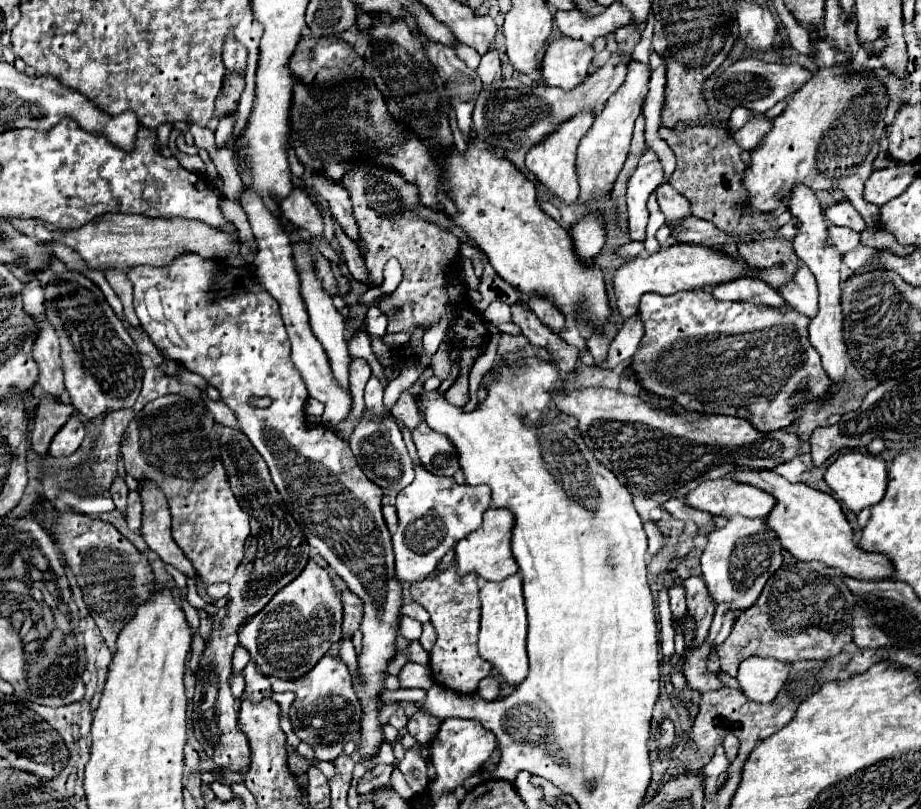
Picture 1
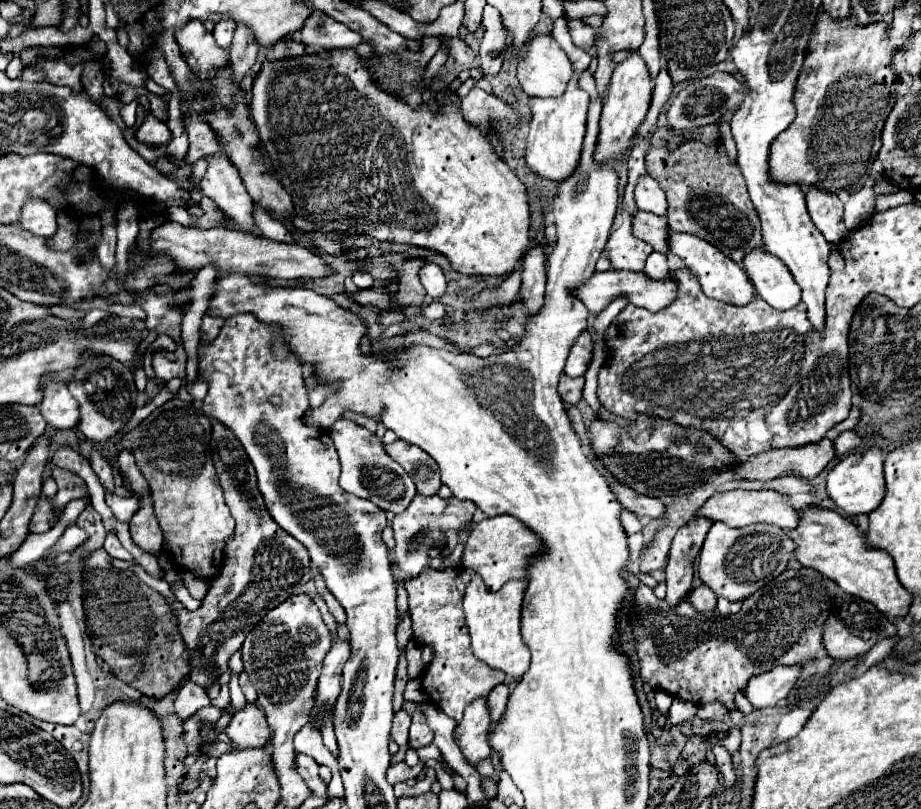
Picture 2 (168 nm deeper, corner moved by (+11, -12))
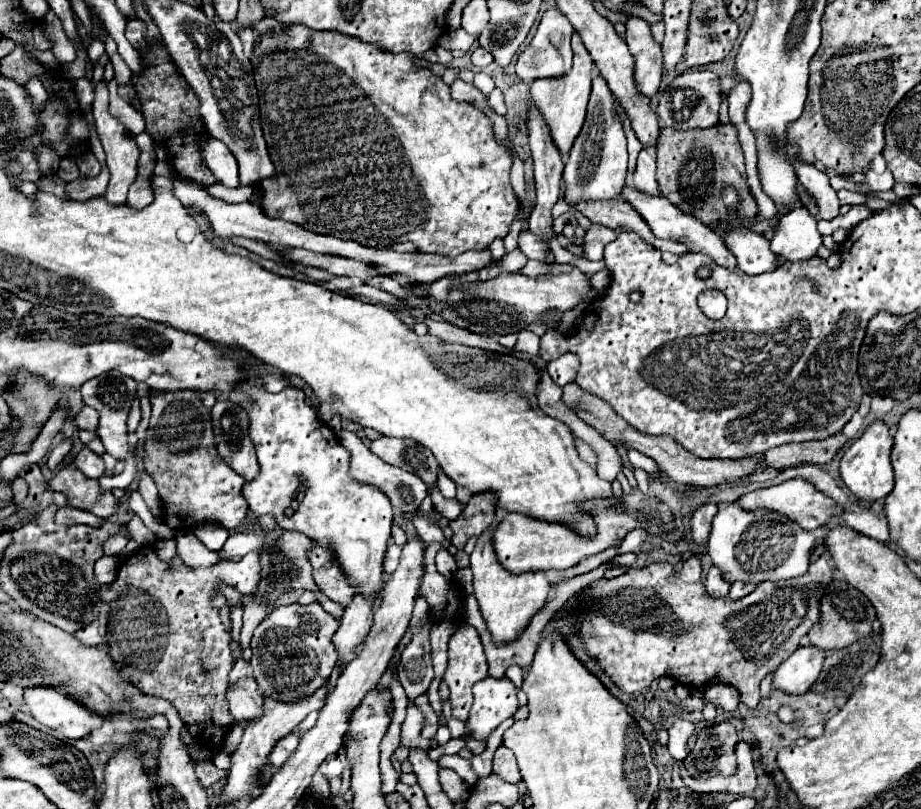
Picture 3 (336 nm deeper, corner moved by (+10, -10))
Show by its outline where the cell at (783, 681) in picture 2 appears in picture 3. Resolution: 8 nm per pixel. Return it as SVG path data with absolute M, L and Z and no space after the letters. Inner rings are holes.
M799 647L787 661L783 661L775 673L771 689L797 695L809 691L809 687L819 677L825 651L817 647Z

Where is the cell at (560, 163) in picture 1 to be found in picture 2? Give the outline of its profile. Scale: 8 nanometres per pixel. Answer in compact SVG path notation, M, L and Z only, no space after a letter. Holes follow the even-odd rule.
M566 41L564 45L566 51L570 51L574 75L568 81L568 87L562 97L532 97L530 99L530 135L528 135L528 149L526 149L526 163L540 175L552 181L562 181L564 177L570 177L572 171L576 169L576 163L580 161L580 149L582 149L582 139L586 131L586 113L588 113L588 93L580 91L578 79L580 73L588 69L586 59L582 59L582 51L576 51L578 47L572 45L572 41Z

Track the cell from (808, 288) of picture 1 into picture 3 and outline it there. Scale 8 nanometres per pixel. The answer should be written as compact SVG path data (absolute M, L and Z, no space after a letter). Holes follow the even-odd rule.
M733 231L725 237L729 251L737 257L739 269L747 275L761 275L771 273L777 269L777 255L769 251L769 241L751 231Z

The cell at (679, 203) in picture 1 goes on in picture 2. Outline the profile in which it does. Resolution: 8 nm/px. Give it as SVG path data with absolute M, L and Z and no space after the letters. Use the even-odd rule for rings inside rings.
M644 175L638 179L636 189L634 189L634 201L638 209L654 213L654 215L664 215L668 209L664 191L650 175Z

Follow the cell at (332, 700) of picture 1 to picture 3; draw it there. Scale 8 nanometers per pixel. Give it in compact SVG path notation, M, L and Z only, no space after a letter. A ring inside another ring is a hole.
M355 595L353 601L345 607L345 615L333 637L333 645L341 661L339 673L343 673L349 659L353 659L353 651L357 651L357 647L365 641L365 635L369 633L371 625L373 625L373 599L361 599L361 595Z

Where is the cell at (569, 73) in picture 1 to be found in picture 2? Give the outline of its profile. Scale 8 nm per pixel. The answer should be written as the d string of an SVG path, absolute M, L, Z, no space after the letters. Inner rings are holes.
M538 33L530 39L528 47L522 51L516 77L522 85L522 89L530 97L560 97L564 93L570 77L572 77L572 63L568 61L568 55L564 49L552 39L550 33Z

